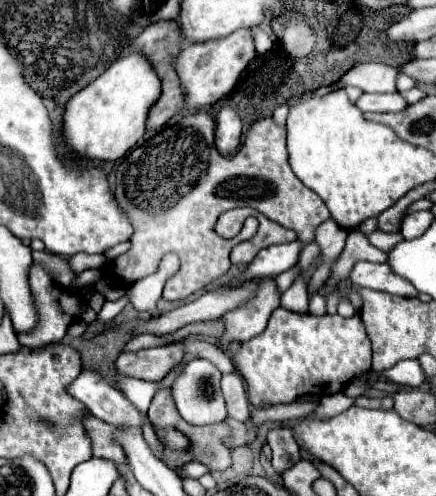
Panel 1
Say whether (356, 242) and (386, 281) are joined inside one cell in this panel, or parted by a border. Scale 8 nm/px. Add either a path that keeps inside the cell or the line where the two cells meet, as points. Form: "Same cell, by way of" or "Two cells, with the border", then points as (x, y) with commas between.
Two cells, with the border (348, 282), (349, 277), (351, 276), (351, 271), (354, 269), (354, 266), (358, 262), (366, 261), (373, 263), (386, 263)

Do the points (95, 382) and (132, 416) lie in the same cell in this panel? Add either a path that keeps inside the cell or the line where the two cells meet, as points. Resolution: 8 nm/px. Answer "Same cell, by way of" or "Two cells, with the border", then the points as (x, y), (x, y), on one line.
Same cell, by way of (108, 391)

